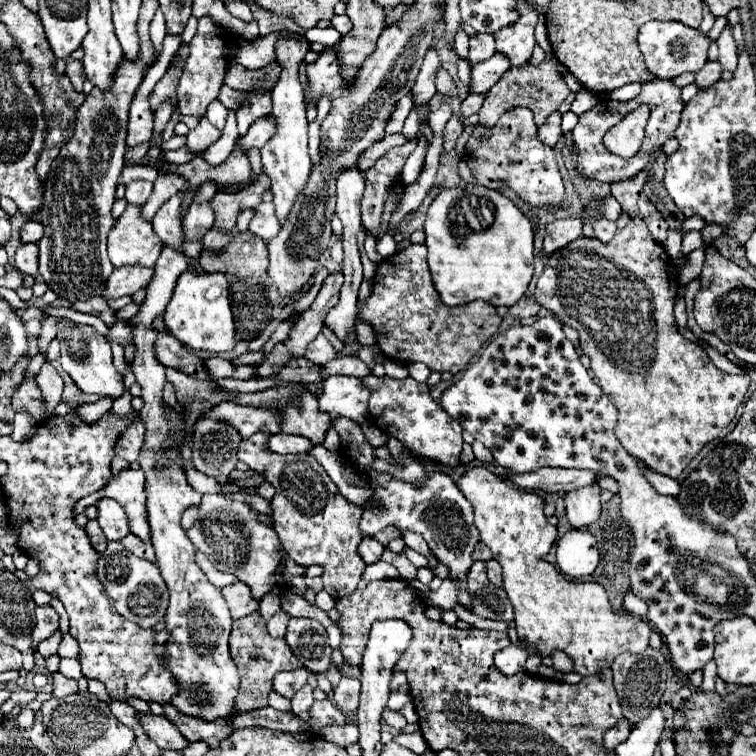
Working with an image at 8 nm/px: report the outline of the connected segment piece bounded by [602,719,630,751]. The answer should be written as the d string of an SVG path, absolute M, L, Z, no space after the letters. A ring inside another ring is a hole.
M620 719L616 727L612 727L610 731L604 733L604 737L602 737L602 741L604 741L604 749L606 749L606 751L614 751L614 747L616 747L618 743L622 743L622 741L628 739L628 733L630 733L628 721Z

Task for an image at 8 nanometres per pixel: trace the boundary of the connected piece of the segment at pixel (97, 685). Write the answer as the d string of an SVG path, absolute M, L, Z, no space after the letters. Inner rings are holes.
M96 679L88 680L88 691L96 695L98 699L103 702L109 703L110 697L106 692L105 686Z

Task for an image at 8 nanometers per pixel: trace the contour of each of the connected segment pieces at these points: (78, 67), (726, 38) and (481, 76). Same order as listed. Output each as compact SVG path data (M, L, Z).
M68 61L68 63L66 63L66 75L70 77L74 89L76 89L78 93L82 93L82 85L84 85L84 81L86 81L82 61Z
M724 27L720 39L716 41L720 47L720 65L724 71L734 71L738 65L738 51L736 51L736 43L732 39L732 27Z
M494 55L488 61L472 65L468 93L486 93L486 91L490 91L492 85L496 85L496 81L500 79L500 75L504 71L508 71L508 67L510 67L508 61L504 61L504 57L500 57L500 55Z

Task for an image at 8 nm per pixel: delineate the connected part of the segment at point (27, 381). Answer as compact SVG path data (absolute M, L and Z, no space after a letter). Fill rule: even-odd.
M24 377L20 387L12 395L12 407L14 407L14 411L26 411L36 421L46 419L44 397L36 383L36 377Z

